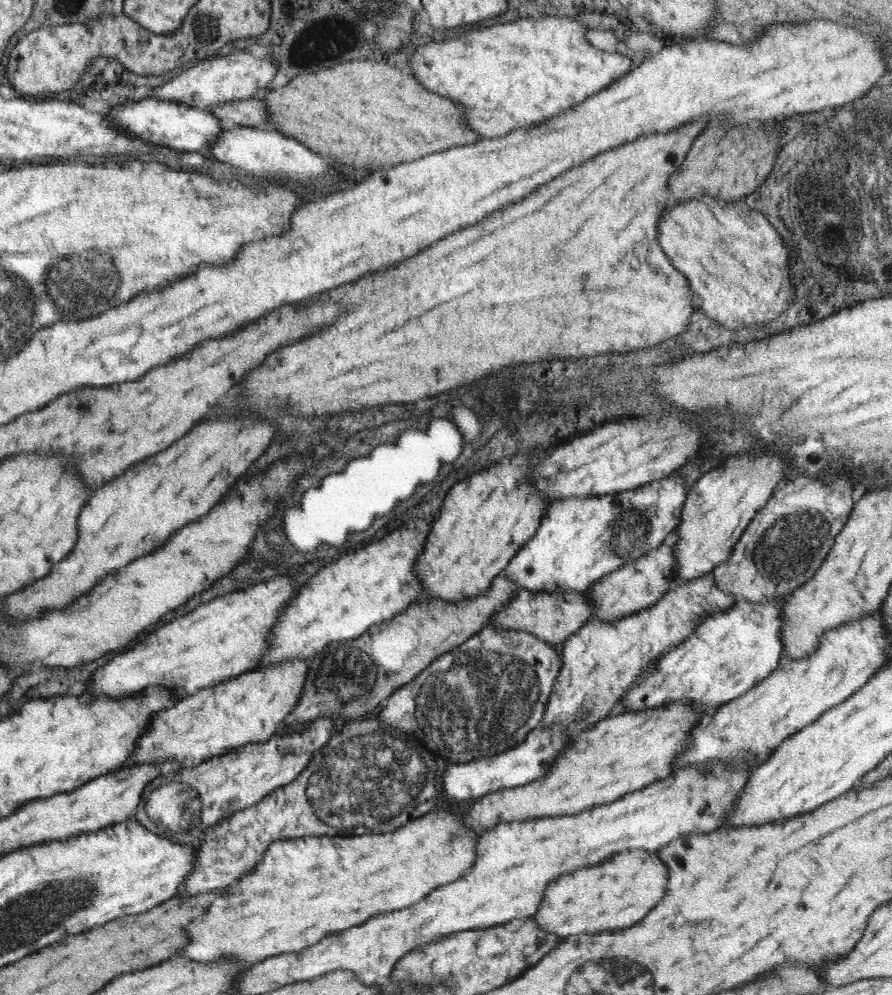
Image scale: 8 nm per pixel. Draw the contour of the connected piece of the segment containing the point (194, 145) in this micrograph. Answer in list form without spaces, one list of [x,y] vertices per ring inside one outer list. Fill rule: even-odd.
[[[146,97],[123,105],[123,122],[112,122],[120,131],[133,138],[141,138],[153,146],[167,146],[171,150],[205,154],[205,147],[220,134],[222,124],[208,109],[196,109],[177,102]]]

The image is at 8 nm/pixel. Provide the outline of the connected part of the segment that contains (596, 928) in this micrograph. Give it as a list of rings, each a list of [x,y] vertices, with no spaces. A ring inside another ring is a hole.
[[[631,848],[615,852],[613,856],[585,868],[580,868],[570,874],[558,876],[554,882],[544,888],[543,900],[540,901],[532,919],[540,930],[552,932],[565,940],[568,936],[582,934],[599,934],[602,930],[619,930],[627,928],[640,921],[647,911],[657,906],[666,889],[666,868],[662,865],[655,852],[641,848]]]

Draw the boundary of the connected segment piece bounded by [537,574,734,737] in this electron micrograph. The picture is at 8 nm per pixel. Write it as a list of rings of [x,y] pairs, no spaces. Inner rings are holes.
[[[704,574],[673,585],[651,606],[621,617],[617,621],[603,623],[595,618],[589,619],[578,628],[575,634],[571,634],[563,641],[563,646],[559,650],[562,665],[558,670],[555,682],[553,682],[552,692],[548,696],[543,717],[541,717],[537,728],[548,728],[552,724],[560,724],[564,728],[564,732],[573,737],[576,732],[583,731],[590,724],[609,716],[620,695],[631,688],[633,681],[648,668],[648,664],[654,658],[658,658],[663,653],[670,652],[677,645],[681,645],[681,642],[699,626],[701,620],[725,611],[733,603],[732,594],[717,590],[712,575]]]

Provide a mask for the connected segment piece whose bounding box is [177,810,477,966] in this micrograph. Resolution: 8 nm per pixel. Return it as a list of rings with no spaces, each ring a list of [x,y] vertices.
[[[428,811],[423,816],[417,818],[416,821],[409,821],[407,824],[391,831],[387,834],[360,835],[359,837],[326,837],[321,835],[318,837],[305,836],[301,838],[283,839],[281,841],[273,841],[268,846],[263,855],[260,856],[258,863],[252,868],[252,873],[247,873],[239,877],[233,884],[227,887],[225,894],[221,898],[213,899],[209,908],[199,917],[185,926],[186,938],[188,941],[181,947],[181,954],[177,956],[185,956],[193,962],[217,962],[219,958],[225,958],[223,954],[237,954],[237,960],[243,966],[251,966],[255,962],[261,962],[269,956],[277,956],[283,953],[299,952],[308,946],[316,944],[333,933],[340,932],[345,929],[351,929],[368,920],[369,917],[376,914],[388,913],[392,910],[401,910],[408,906],[415,905],[421,901],[421,898],[427,893],[431,893],[433,889],[456,881],[462,874],[473,864],[476,859],[474,846],[476,845],[477,836],[470,828],[466,828],[462,824],[462,814],[446,811]]]

